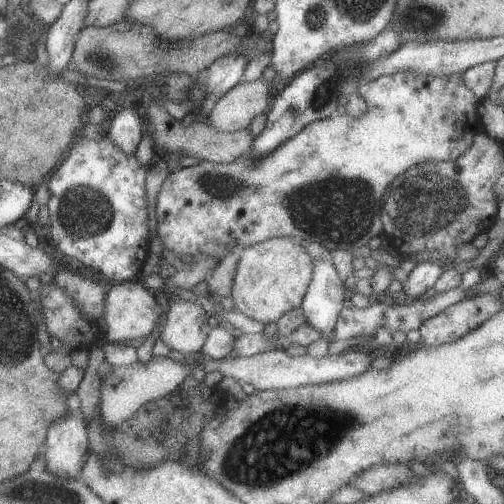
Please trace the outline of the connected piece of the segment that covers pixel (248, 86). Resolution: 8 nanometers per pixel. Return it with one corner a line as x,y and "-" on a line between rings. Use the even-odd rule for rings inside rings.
261,77
251,82
240,82
217,98
207,116
209,126
223,134
246,129
257,114
270,109
274,96
272,83

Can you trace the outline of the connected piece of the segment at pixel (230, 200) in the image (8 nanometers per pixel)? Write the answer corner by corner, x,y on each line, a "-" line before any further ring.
403,70
395,72
391,75
382,75
369,82
360,83
357,93
365,104
365,114
359,114
357,118
348,116
346,113
338,115
333,114
331,117
315,120
301,128
295,136
291,136
289,140
285,140
283,144
279,144
273,152
261,156
261,160
251,160
251,156
239,156
235,158
231,164
217,164
209,161
199,161
195,166
189,168
175,168
171,174
167,175
165,181
161,184
157,196
155,196
155,211
157,226
155,231
158,235
160,243
165,250
165,256
168,259
181,256
195,256
195,254
205,254
205,256
213,256
218,262
224,258
225,253
239,252
241,248
264,242
269,238
284,237
292,238
296,242
303,240
304,242
321,244
321,247
330,250
355,250
366,246
373,237
381,234
382,224
379,218
380,199
385,192
385,188
389,186
393,180
401,175
401,172
407,171
415,164
423,162
439,162
457,160
461,154
465,154
471,148
473,136
477,133
483,133
484,129
481,125
481,118
477,115
477,105
479,99
477,96
465,86
465,82
461,80
460,74
447,74
447,76
429,76
429,74
417,74
411,70

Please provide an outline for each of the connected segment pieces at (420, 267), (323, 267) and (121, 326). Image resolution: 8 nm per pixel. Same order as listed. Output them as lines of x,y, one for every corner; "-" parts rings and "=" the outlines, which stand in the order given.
428,260
416,263
413,270
407,273
407,280
403,282
402,291
409,299
423,297
423,293
434,287
437,278
441,276
443,267
437,261
=
311,257
311,280
301,300
300,308
306,323
311,328
315,328
321,334
321,340
327,344
333,342
333,328
335,328
339,312
344,308
343,300
346,300
343,284
332,262
327,258
=
139,280
110,283
103,300
102,318
107,326
107,332
103,334
102,341
112,344
138,344
155,328
163,309
157,295

